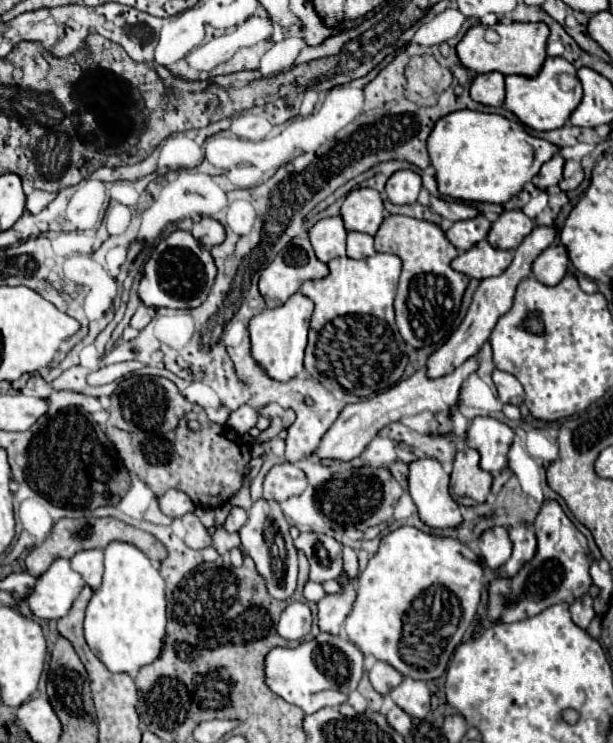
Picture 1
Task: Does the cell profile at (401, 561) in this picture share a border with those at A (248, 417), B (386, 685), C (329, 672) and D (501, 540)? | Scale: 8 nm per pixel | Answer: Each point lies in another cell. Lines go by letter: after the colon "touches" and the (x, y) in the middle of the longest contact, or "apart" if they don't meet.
A: apart
B: touches (391, 667)
C: touches (355, 645)
D: touches (480, 559)

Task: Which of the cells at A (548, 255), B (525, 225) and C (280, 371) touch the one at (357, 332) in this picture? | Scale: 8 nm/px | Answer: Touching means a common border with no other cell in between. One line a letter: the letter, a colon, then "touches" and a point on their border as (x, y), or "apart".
A: apart
B: apart
C: touches (313, 306)

